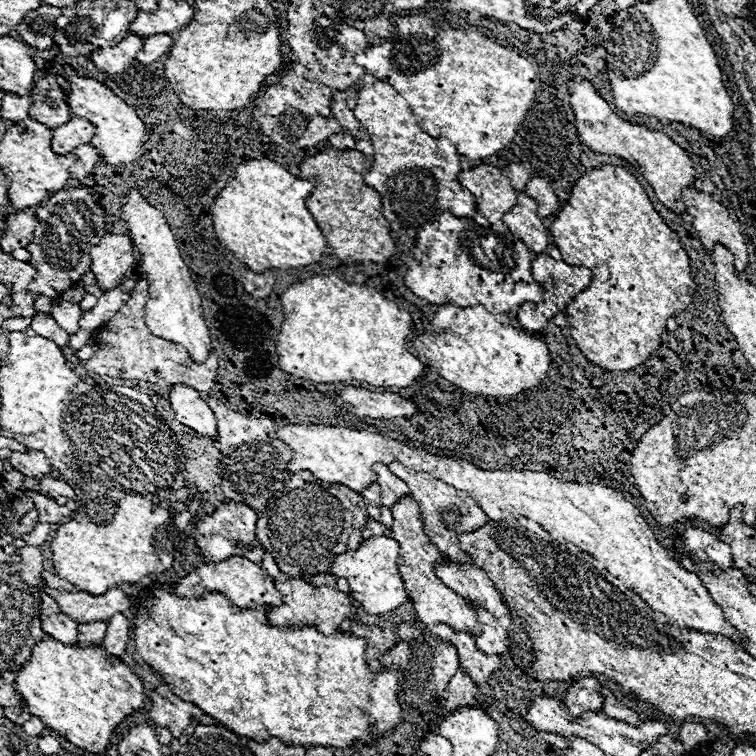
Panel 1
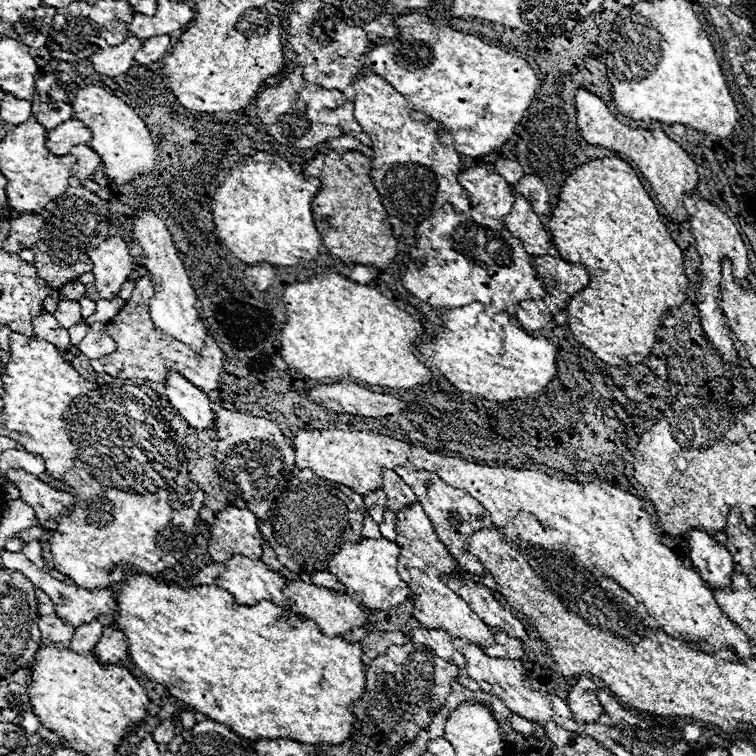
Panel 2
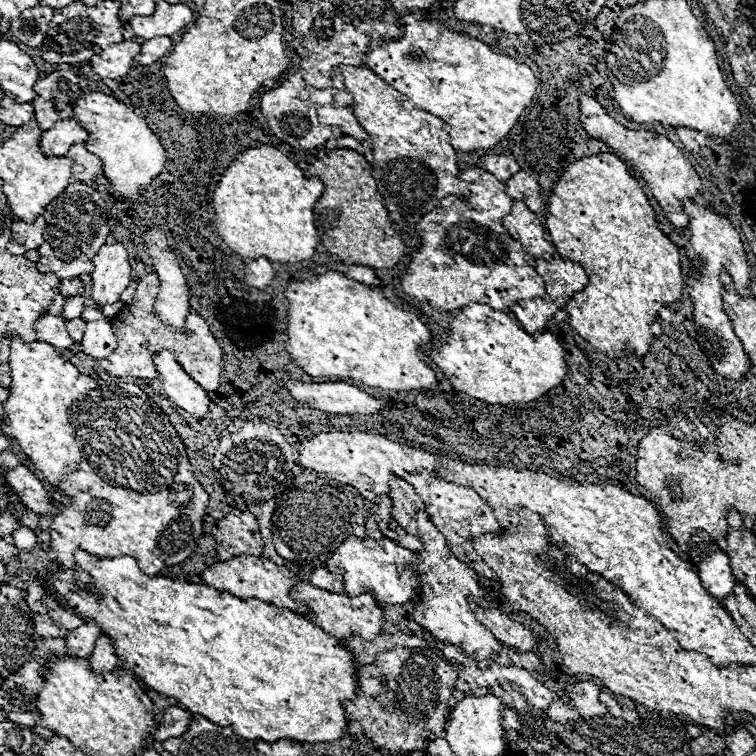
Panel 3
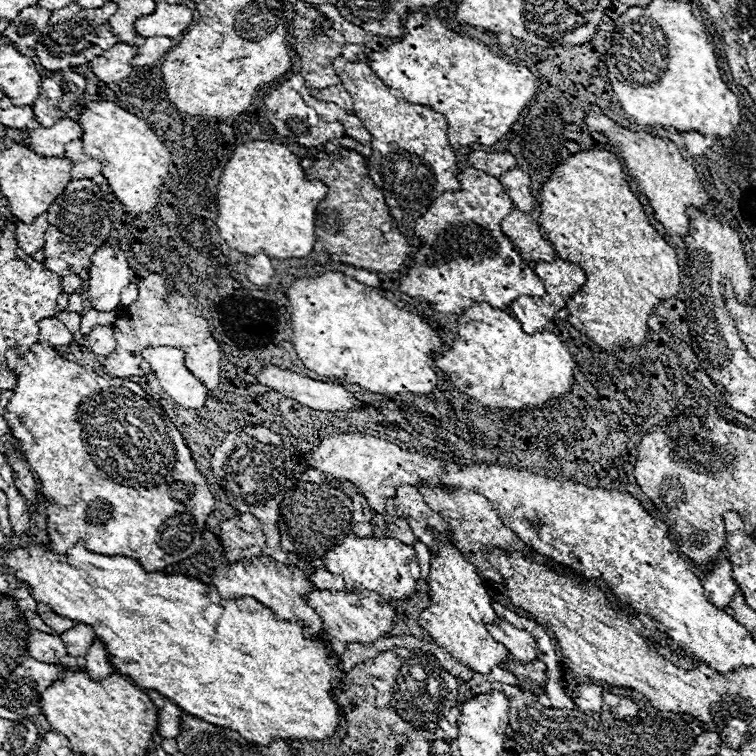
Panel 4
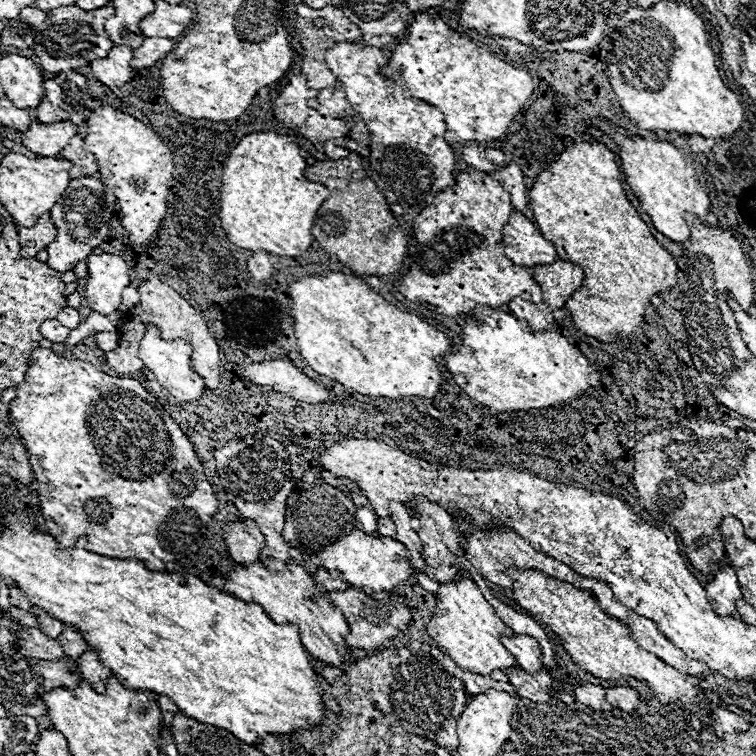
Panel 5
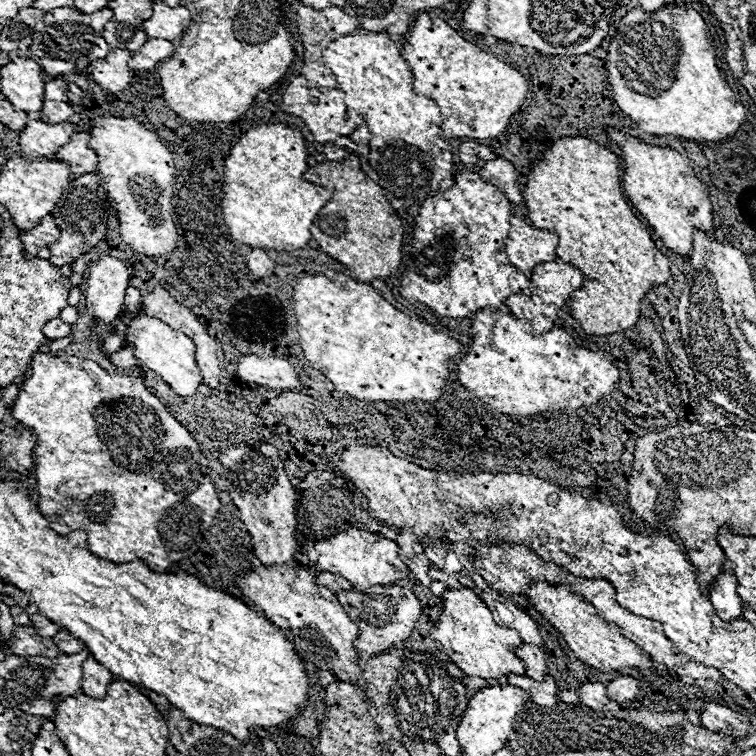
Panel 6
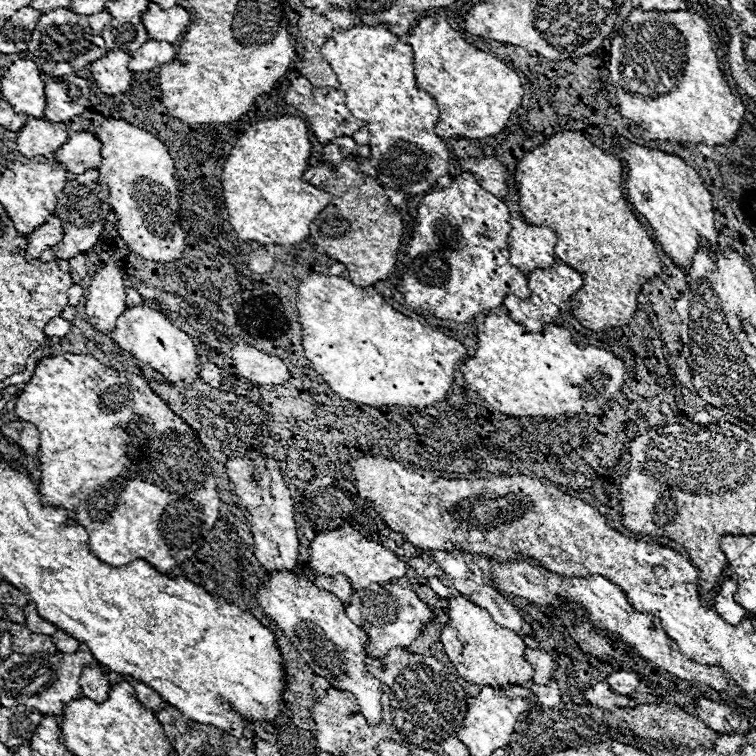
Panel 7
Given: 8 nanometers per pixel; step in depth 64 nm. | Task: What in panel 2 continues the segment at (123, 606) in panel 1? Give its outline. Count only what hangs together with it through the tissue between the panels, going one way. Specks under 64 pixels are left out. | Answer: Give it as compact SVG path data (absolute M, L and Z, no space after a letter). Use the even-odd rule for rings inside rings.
M1 549L1 558L4 568L20 570L20 572L24 572L24 576L28 576L28 578L34 582L34 586L40 586L40 588L52 598L52 604L56 606L54 614L60 616L60 618L64 618L64 622L68 622L68 624L74 626L74 628L76 628L76 626L82 626L82 624L86 624L86 622L98 620L98 616L102 616L102 614L108 616L108 614L112 614L114 608L116 608L116 602L114 602L110 590L84 590L84 588L78 588L78 586L68 586L68 584L60 582L60 580L50 578L50 576L44 574L42 570L38 570L21 552L12 553Z

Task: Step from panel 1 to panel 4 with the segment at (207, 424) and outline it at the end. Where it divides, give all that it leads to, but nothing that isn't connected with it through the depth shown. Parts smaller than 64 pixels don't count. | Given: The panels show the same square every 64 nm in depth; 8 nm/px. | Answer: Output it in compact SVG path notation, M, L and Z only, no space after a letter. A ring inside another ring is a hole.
M148 346L142 350L142 358L152 364L152 372L164 392L178 404L198 410L204 406L208 390L194 374L190 374L184 356L184 350L174 346Z

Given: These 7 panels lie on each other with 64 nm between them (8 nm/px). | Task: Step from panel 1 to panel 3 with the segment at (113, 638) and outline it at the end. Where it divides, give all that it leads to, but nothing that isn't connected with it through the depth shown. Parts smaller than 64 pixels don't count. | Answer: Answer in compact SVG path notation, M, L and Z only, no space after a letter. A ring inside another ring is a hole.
M100 636L94 644L94 650L92 654L88 656L88 662L90 662L90 668L94 674L106 674L114 668L120 666L120 658L116 656L116 650L112 646L112 640L108 636Z

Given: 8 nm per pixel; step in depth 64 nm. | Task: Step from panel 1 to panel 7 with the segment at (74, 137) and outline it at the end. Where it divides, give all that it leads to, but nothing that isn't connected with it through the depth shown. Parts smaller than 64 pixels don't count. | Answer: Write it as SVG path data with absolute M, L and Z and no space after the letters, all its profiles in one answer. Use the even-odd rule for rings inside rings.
M30 118L22 130L18 130L18 152L34 158L56 152L68 140L64 124L52 124L48 120Z

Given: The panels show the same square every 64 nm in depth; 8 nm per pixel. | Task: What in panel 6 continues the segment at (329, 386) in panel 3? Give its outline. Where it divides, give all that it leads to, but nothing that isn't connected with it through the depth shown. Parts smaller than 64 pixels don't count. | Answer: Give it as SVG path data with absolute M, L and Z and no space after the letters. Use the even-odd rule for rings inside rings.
M244 354L238 362L238 376L244 376L244 382L292 390L300 388L292 364L284 358L260 358L256 354Z

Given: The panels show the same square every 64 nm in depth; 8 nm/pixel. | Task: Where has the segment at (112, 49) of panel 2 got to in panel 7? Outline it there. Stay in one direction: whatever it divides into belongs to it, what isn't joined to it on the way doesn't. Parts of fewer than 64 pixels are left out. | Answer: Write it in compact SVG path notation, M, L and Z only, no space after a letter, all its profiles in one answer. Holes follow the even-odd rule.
M118 50L118 52L108 52L104 58L94 60L90 64L92 78L104 94L110 94L110 96L122 94L124 88L130 86L132 72L126 66L128 60L130 60L130 54Z

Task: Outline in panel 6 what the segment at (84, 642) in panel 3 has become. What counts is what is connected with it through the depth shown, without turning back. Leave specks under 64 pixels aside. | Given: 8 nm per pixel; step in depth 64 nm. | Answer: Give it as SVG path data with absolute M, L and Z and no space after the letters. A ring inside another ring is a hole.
M60 630L60 634L54 636L54 642L56 642L58 650L64 652L64 654L68 654L68 656L70 656L70 654L78 654L78 652L84 650L84 644L82 644L78 638L70 636L66 630Z

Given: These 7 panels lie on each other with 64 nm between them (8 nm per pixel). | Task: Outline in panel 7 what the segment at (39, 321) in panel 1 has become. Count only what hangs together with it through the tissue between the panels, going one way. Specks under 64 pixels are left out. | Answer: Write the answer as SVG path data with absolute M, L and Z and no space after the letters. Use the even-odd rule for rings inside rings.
M56 316L56 318L52 318L46 324L44 332L46 332L46 336L66 336L70 332L70 322L64 320L64 318L60 318L60 316Z

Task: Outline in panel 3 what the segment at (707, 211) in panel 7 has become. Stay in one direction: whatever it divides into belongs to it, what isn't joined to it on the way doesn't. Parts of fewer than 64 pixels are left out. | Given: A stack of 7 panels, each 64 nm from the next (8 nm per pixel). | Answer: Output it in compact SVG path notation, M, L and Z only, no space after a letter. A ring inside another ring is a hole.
M582 94L580 96L580 122L584 126L584 130L592 136L592 138L600 138L602 142L606 142L610 148L618 150L622 160L646 182L646 186L650 186L650 192L654 196L654 200L660 204L664 216L668 218L668 222L678 228L684 230L688 226L688 216L682 208L682 200L690 198L694 200L700 192L700 178L696 174L696 170L692 168L692 164L688 162L688 158L680 152L680 148L676 148L666 136L660 136L656 132L646 132L646 130L628 130L624 126L620 126L614 118L610 118L606 114L606 110L590 96Z

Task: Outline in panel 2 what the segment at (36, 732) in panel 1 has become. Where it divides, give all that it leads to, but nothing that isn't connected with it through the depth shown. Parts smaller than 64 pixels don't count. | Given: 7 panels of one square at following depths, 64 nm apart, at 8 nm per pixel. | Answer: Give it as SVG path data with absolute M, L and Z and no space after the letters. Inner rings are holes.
M24 712L24 714L22 714L22 722L20 722L20 724L28 730L28 734L38 732L38 728L42 726L42 724L40 724L40 718L38 718L36 714L32 714L32 712Z

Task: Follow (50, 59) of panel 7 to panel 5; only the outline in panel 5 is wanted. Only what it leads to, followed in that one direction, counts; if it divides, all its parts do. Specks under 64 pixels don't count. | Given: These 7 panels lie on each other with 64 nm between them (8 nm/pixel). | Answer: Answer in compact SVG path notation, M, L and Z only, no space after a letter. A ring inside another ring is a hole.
M64 6L64 8L50 10L48 22L44 26L40 26L38 40L42 38L42 42L34 44L34 54L40 58L40 66L46 72L52 72L52 60L58 60L58 70L72 70L72 58L74 58L74 62L80 58L82 66L96 58L104 58L104 54L108 54L108 50L114 46L104 32L104 22L110 16L114 16L112 6L102 6L100 10L90 10L90 12L80 10L78 6ZM44 40L48 40L48 42L44 42ZM90 42L96 44L98 48L90 48Z

